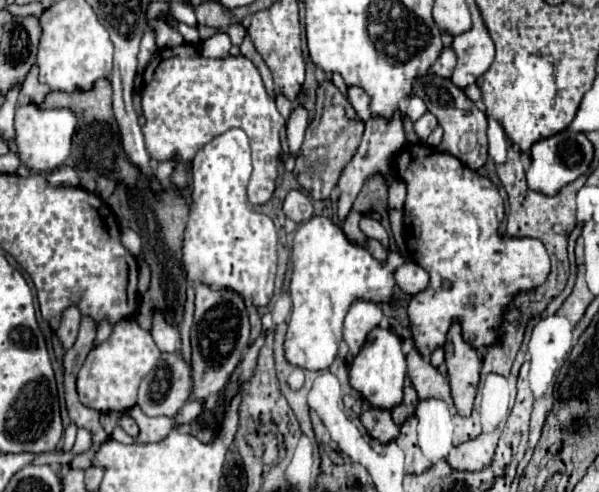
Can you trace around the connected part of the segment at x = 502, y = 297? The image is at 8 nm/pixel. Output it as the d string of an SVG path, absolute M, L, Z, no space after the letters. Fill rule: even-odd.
M408 144L396 154L394 168L396 178L400 178L408 190L404 204L404 226L406 238L410 240L408 254L430 274L430 286L412 296L408 306L416 350L424 358L430 358L432 350L444 344L446 332L454 320L460 322L464 340L474 348L492 344L496 340L496 328L500 324L504 306L512 300L512 296L518 290L532 290L546 282L550 274L550 258L544 244L534 238L500 238L498 226L504 218L504 200L498 194L498 188L486 176L468 170L458 158L452 158L452 154L438 152L428 144L426 148L420 144ZM444 282L448 282L450 288L444 288Z

